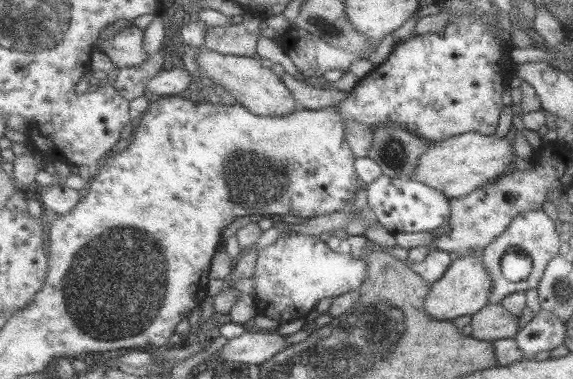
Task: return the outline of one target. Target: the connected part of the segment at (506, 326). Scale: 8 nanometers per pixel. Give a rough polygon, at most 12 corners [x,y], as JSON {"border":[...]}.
{"border":[[487,304],[472,316],[472,337],[514,338],[517,317],[501,304]]}

